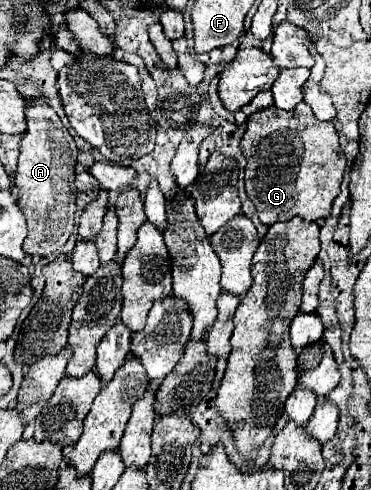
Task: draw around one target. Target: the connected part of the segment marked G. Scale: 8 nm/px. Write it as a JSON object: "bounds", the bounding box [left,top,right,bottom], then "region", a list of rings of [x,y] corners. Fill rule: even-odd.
{"bounds":[239,102,345,226],"region":[[[299,102],[291,112],[275,106],[263,108],[247,118],[239,146],[247,160],[245,190],[263,224],[271,226],[293,216],[317,222],[331,214],[331,202],[339,194],[345,170],[345,154],[339,148],[333,122],[319,122],[305,102]]]}

